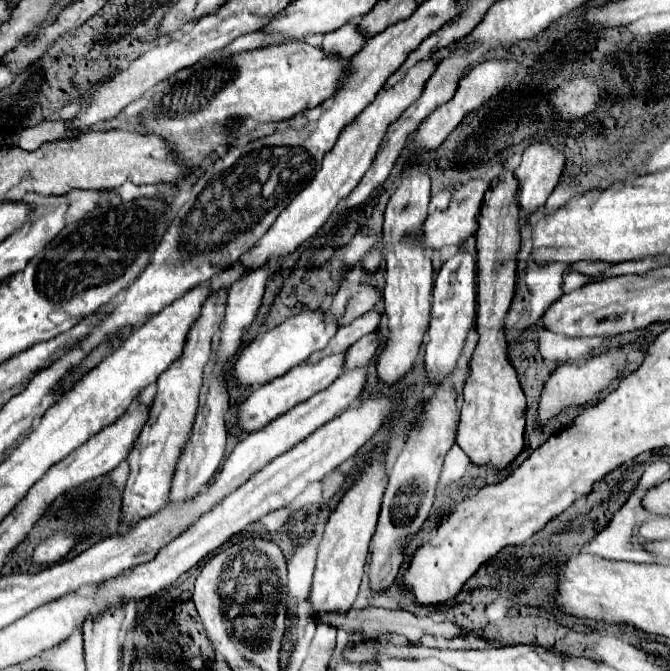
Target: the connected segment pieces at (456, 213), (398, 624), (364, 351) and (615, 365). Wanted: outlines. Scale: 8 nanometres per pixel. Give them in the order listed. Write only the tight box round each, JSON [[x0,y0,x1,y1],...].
[[425,180,491,248],[321,608,465,642],[345,328,389,370],[539,344,639,422]]

